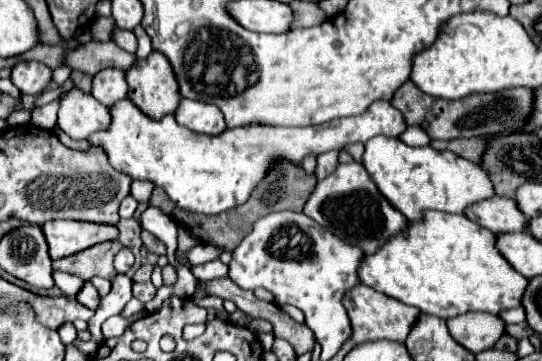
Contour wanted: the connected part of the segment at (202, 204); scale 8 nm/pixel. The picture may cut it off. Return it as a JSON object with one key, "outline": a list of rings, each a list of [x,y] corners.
{"outline":[[[124,98],[110,106],[112,122],[106,130],[88,136],[90,144],[102,146],[108,162],[132,180],[150,180],[166,190],[170,200],[182,208],[200,214],[220,214],[238,204],[244,204],[256,188],[258,180],[266,174],[268,164],[276,158],[302,162],[308,152],[322,154],[328,150],[342,150],[350,142],[366,142],[378,134],[400,136],[406,122],[390,102],[374,102],[364,114],[332,120],[322,126],[282,128],[282,126],[242,126],[226,128],[222,134],[194,134],[182,128],[174,116],[154,120],[146,116],[132,100]]]}

